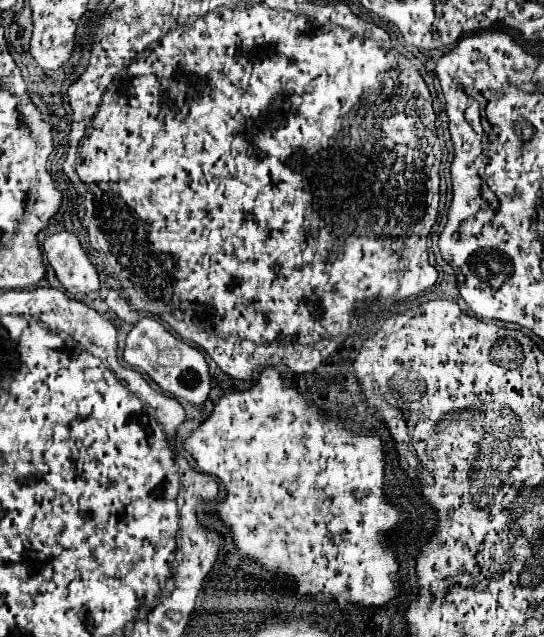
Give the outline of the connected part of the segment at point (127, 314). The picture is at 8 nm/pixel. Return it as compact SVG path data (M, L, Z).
M110 291L110 293L108 293L106 305L108 305L120 319L124 319L126 323L136 323L136 321L140 319L138 311L134 311L134 309L128 305L128 301L126 301L118 291Z

